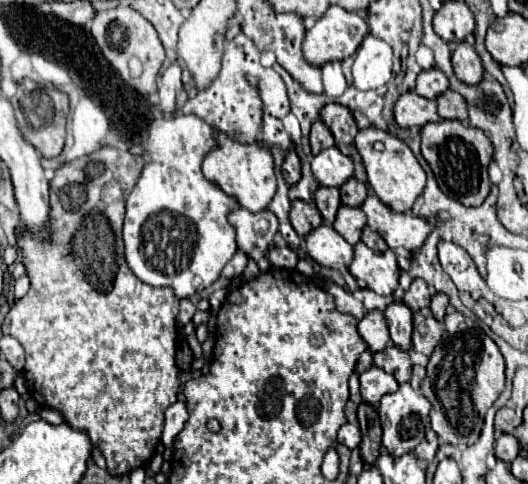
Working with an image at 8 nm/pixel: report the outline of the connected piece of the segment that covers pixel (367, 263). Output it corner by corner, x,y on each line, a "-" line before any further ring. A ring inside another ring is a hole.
360,241
354,245
354,261
350,265
350,273
358,281
366,281
368,289
386,297
392,295
398,287
398,257
392,249
380,253
372,251
368,245

